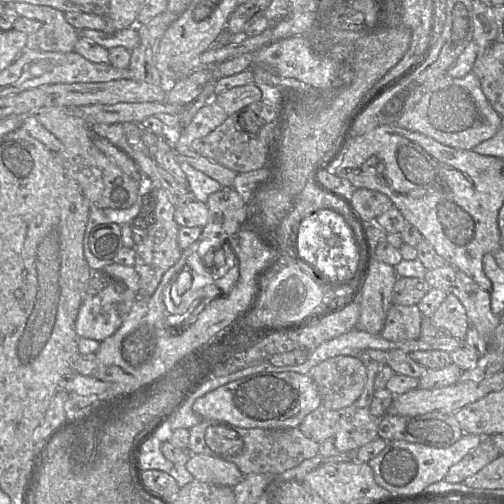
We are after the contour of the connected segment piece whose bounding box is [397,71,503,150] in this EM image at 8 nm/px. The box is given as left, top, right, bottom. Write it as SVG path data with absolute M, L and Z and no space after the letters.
M471 71L462 78L447 74L437 78L420 101L401 116L397 126L423 133L453 148L472 150L494 137L502 120L483 93L480 79Z

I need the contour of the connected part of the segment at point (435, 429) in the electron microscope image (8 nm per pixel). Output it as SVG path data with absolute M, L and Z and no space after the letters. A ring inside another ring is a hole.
M387 412L378 422L378 437L386 441L403 440L434 448L446 448L456 443L464 430L453 414L429 412L415 416Z

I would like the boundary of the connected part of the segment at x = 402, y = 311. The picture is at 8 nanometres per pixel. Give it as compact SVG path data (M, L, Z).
M392 304L380 335L391 342L418 339L421 335L422 318L417 305Z

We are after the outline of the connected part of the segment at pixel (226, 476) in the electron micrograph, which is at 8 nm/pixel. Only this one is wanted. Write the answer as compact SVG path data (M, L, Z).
M192 454L185 464L194 480L233 487L244 479L243 473L232 462L206 454Z

